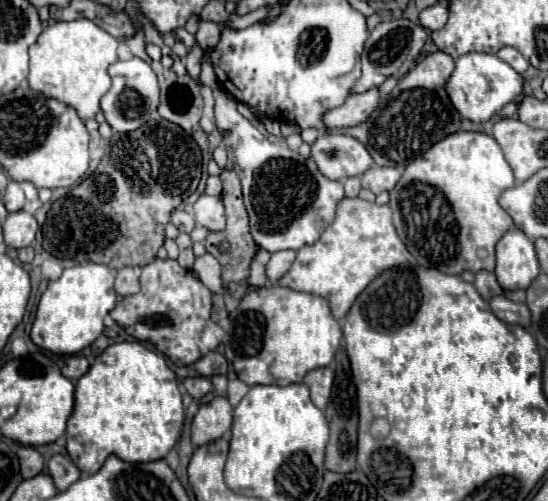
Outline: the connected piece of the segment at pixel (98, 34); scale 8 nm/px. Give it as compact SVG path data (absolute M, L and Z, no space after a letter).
M91 20L51 22L29 48L27 82L35 92L73 106L81 120L95 118L99 112L99 100L111 86L107 68L117 60L117 46L119 42Z

